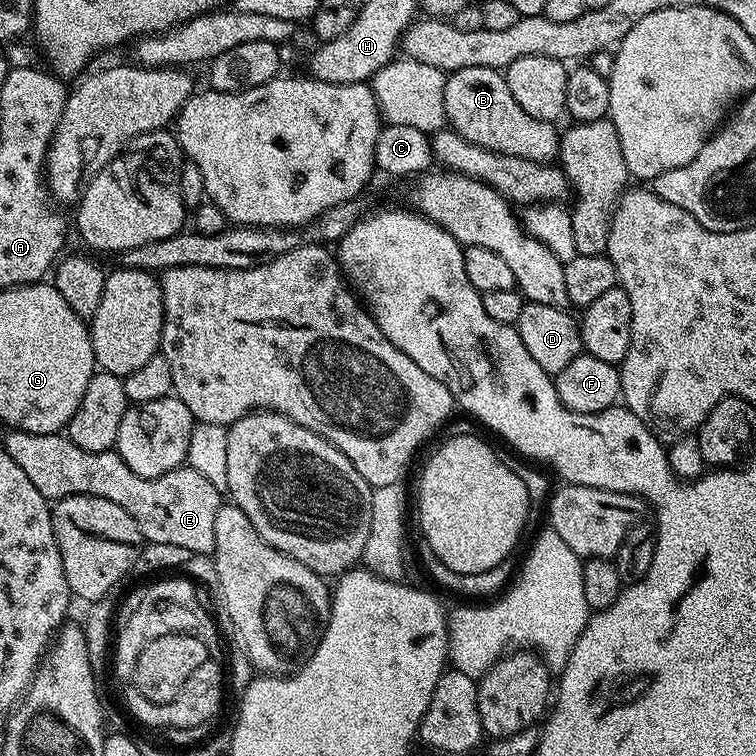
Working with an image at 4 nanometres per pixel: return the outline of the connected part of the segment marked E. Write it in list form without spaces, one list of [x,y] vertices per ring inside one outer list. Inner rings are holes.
[[[15,430],[5,431],[2,447],[6,450],[6,454],[10,454],[10,458],[14,458],[14,462],[18,462],[18,467],[26,473],[26,478],[30,478],[30,482],[34,482],[34,486],[38,489],[38,494],[42,494],[50,502],[64,500],[67,496],[97,496],[98,498],[106,498],[110,502],[115,502],[117,506],[122,506],[122,510],[126,510],[126,514],[130,514],[130,518],[134,518],[134,522],[138,522],[138,530],[142,530],[145,541],[147,543],[169,543],[175,546],[182,546],[183,549],[190,550],[193,554],[210,554],[214,550],[214,518],[218,518],[218,510],[222,503],[221,489],[214,487],[206,478],[202,478],[202,474],[198,474],[198,470],[187,466],[181,466],[170,470],[166,474],[162,474],[158,478],[151,480],[150,478],[142,478],[138,474],[134,474],[134,470],[130,470],[130,466],[126,466],[126,462],[120,457],[119,452],[109,450],[107,452],[91,452],[90,450],[82,450],[78,446],[74,446],[74,442],[69,440],[67,435],[51,432],[50,434],[34,434],[31,436],[28,432],[18,432]]]

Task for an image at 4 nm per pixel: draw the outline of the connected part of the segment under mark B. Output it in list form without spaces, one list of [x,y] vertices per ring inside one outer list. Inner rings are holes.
[[[466,66],[457,72],[449,72],[446,76],[446,114],[451,131],[466,138],[474,146],[482,146],[486,150],[494,150],[498,154],[506,154],[514,158],[526,158],[541,162],[552,162],[557,159],[560,150],[561,133],[556,132],[557,125],[547,120],[530,118],[518,102],[514,102],[514,94],[510,94],[510,86],[504,80],[504,72],[486,66]]]

